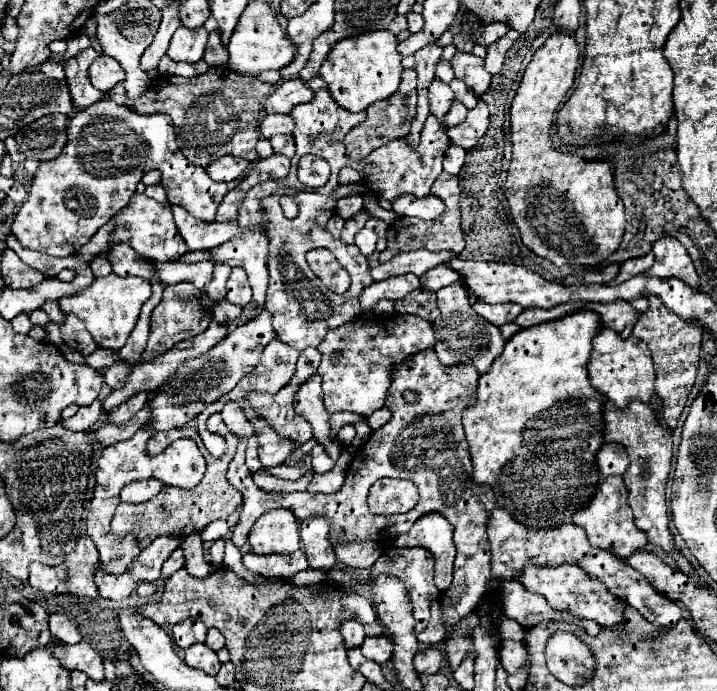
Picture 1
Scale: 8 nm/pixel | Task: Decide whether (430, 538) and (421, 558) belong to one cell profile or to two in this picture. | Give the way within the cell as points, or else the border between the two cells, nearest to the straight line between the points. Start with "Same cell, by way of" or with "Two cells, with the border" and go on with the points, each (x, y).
Two cells, with the border (390, 545), (401, 548), (423, 547), (428, 549), (434, 556), (434, 581), (439, 592), (442, 593)

